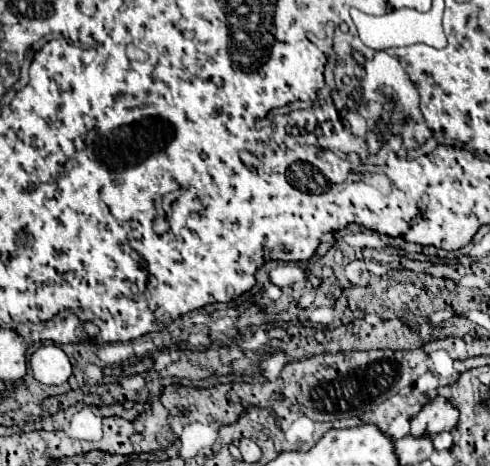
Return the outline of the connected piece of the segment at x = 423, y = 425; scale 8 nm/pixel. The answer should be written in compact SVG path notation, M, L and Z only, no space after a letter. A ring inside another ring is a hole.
M437 395L435 399L431 399L429 403L425 403L419 411L417 417L411 419L411 435L421 435L427 433L435 435L447 429L453 429L459 421L459 413L457 407L453 405L453 401L449 401L449 397L441 397Z

